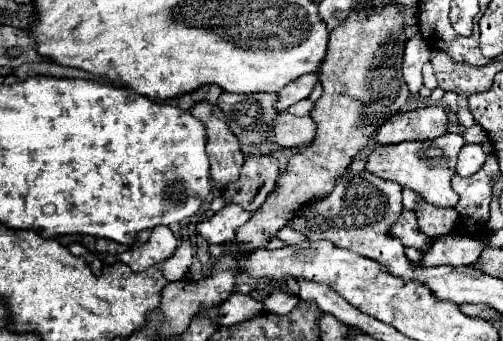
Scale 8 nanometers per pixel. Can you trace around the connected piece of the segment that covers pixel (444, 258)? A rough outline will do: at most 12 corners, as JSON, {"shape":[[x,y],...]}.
{"shape":[[447,234],[435,239],[417,266],[469,266],[485,242]]}

